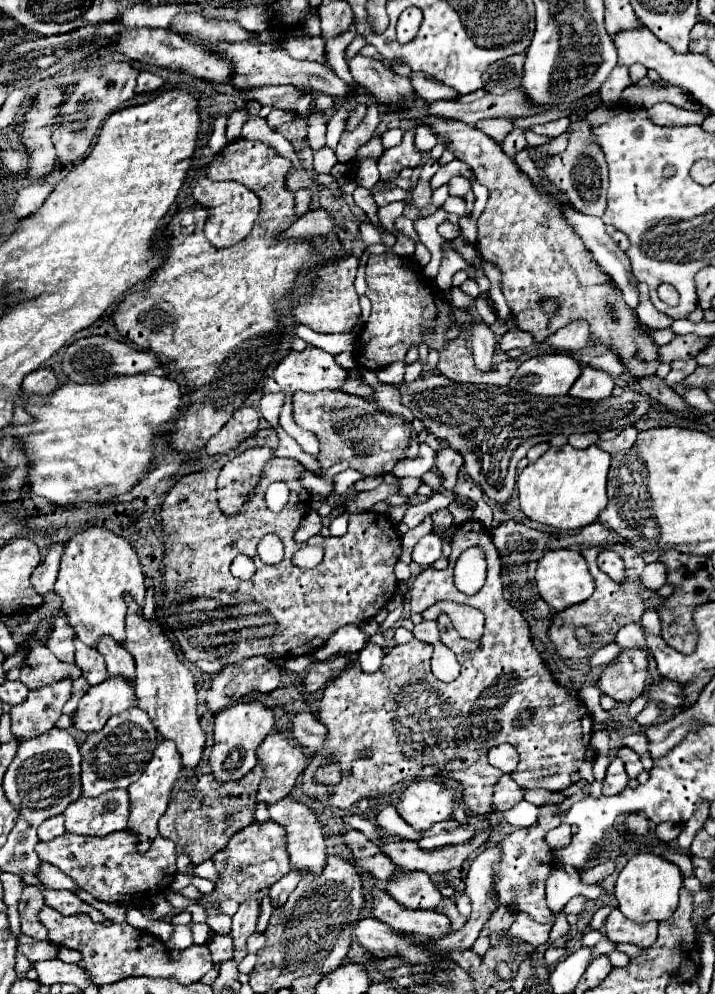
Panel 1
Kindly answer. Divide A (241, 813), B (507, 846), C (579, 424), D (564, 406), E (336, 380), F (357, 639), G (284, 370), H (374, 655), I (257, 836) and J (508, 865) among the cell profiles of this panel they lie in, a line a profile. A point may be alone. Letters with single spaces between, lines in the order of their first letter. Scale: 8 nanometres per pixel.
A
B J
C D
E G
F
H
I

